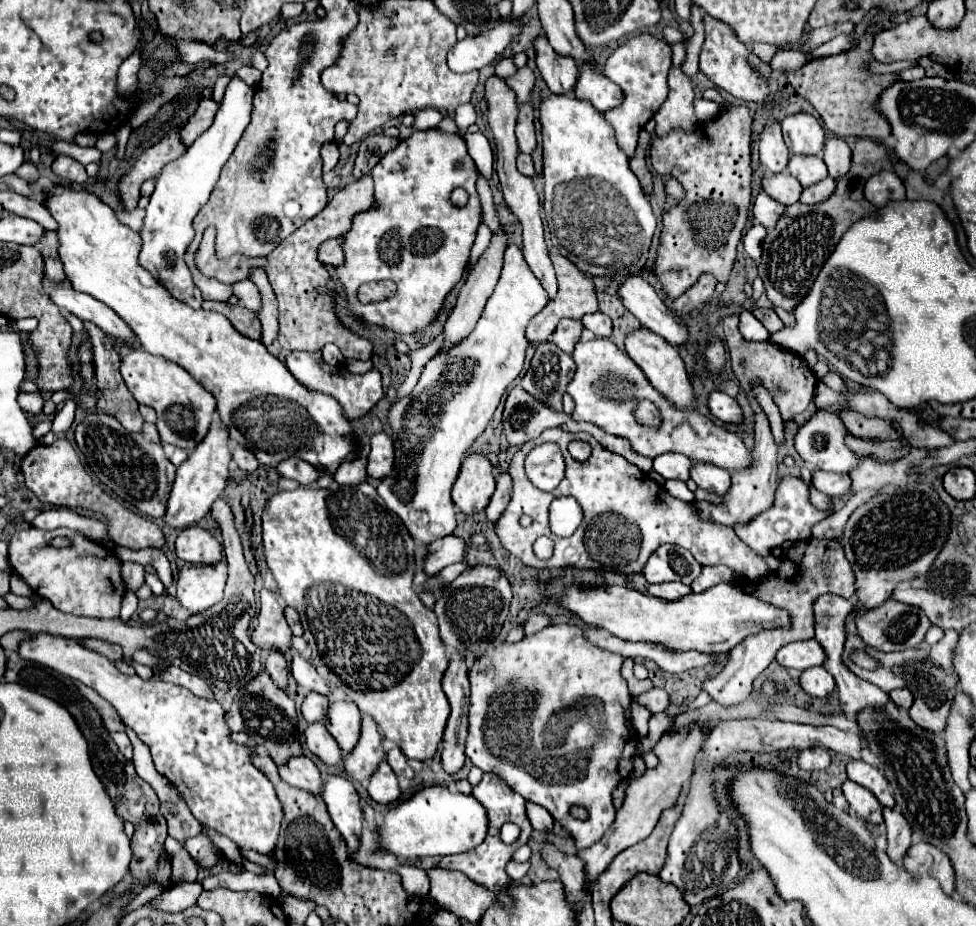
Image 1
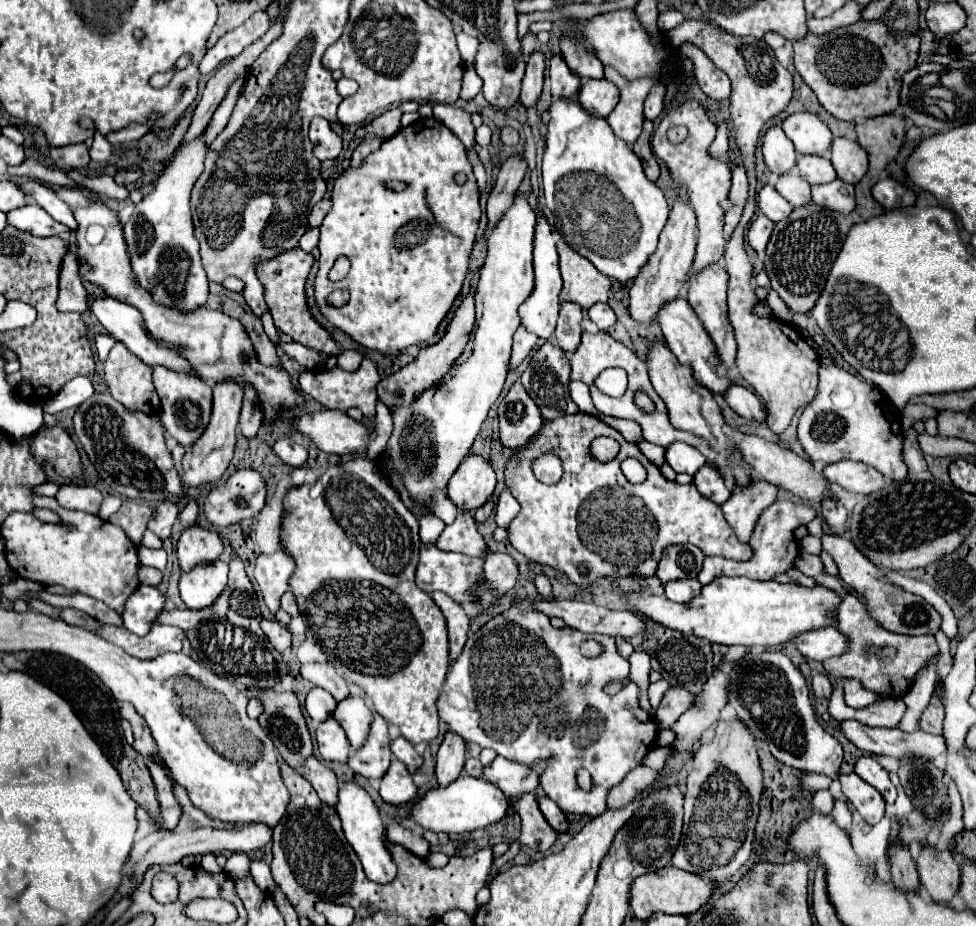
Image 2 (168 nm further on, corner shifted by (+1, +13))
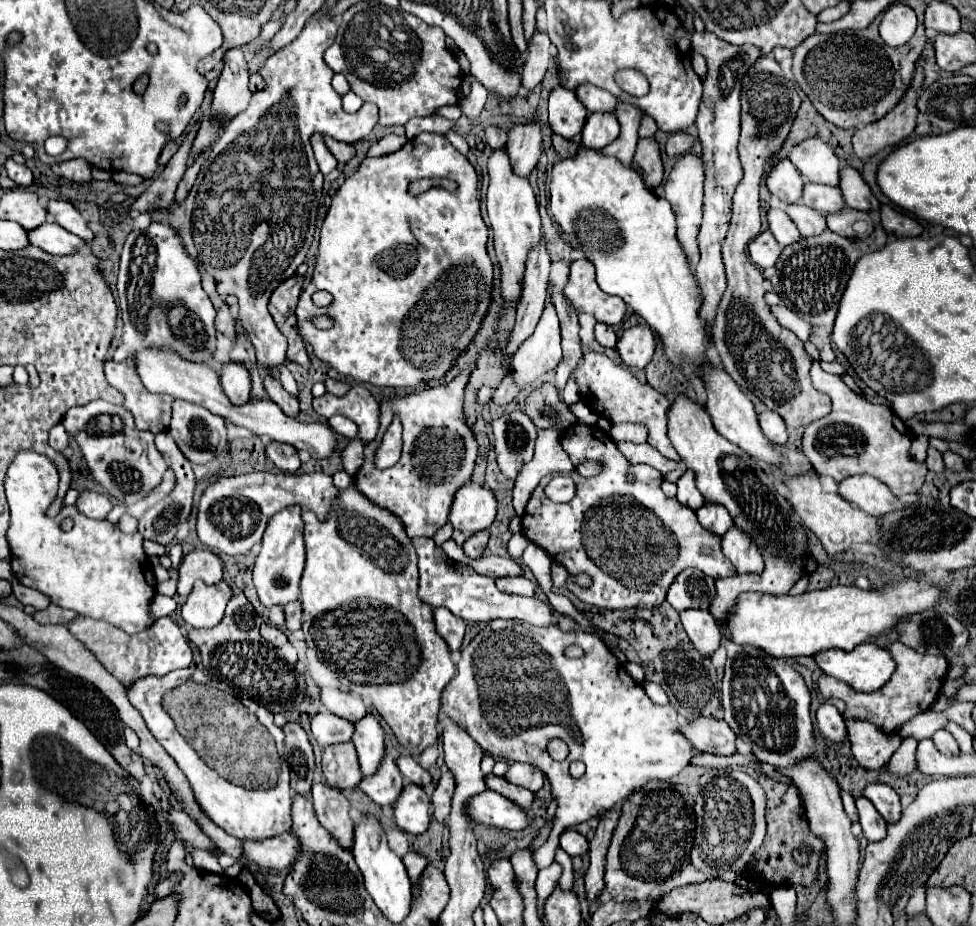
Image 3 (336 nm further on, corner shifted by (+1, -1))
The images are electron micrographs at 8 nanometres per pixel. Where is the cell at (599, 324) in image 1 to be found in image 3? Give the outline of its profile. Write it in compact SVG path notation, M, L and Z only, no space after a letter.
M596 323L596 341L602 345L602 347L616 347L616 331L612 325L606 325L606 323Z

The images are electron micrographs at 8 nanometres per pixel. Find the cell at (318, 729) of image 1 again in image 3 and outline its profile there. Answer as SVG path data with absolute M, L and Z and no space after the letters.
M352 743L328 745L322 755L322 771L330 787L352 789L360 783L362 773L354 759Z

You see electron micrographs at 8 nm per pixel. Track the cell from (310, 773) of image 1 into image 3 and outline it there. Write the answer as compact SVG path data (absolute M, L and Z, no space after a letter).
M316 783L312 787L314 797L314 811L318 815L318 821L324 829L328 829L340 845L346 849L352 849L352 827L354 821L348 815L348 799L342 795L340 789L332 789L330 785Z

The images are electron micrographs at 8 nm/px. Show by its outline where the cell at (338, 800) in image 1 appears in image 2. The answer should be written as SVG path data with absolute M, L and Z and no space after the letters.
M348 781L348 783L342 783L340 785L340 793L338 793L338 805L336 805L336 811L342 819L342 829L346 833L346 839L348 843L352 845L352 849L358 853L360 861L362 861L362 867L364 867L364 873L370 881L374 883L390 883L396 879L396 873L398 873L398 867L396 867L396 861L392 859L392 853L388 849L388 839L386 839L386 827L382 823L382 817L378 813L378 807L374 805L372 797L356 783Z

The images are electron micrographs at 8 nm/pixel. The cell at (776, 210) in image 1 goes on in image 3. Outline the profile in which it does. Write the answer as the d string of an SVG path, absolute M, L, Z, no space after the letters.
M770 207L768 213L768 225L770 225L770 233L776 237L776 241L786 247L788 243L796 243L796 239L800 239L800 231L798 227L794 225L794 221L782 211L782 209L776 209L776 207Z

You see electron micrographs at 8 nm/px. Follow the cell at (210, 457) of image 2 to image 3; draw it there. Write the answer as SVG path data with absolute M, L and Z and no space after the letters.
M236 363L224 365L220 371L220 385L232 405L244 405L250 399L250 373Z

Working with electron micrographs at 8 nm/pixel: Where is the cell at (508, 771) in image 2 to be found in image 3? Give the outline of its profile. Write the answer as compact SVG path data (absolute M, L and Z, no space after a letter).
M510 763L510 769L504 775L504 779L512 785L518 785L518 787L530 789L532 793L538 793L546 781L546 775L538 767L532 767L526 763Z

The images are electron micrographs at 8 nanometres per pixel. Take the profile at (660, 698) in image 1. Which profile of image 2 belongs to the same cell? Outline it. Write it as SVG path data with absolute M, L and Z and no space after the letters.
M672 687L666 695L664 695L664 699L662 699L662 703L660 703L660 707L656 709L656 713L654 713L654 717L656 717L656 721L662 725L662 727L672 727L676 721L678 721L678 717L686 711L686 709L690 709L694 705L694 695L692 693L688 693L686 689L682 689L682 687Z

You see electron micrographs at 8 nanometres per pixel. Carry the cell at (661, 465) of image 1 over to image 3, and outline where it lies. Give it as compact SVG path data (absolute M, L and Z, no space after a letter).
M686 471L686 473L678 479L676 485L678 485L678 495L676 495L676 499L678 499L680 503L684 503L684 505L688 505L688 507L692 507L692 509L702 507L704 495L698 491L698 487L696 487L696 477L694 477L692 471Z

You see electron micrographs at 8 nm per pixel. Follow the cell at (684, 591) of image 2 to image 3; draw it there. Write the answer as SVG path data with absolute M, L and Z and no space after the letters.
M686 609L686 611L680 611L680 621L682 621L688 637L692 639L694 647L702 655L710 655L712 651L718 649L722 633L720 633L718 621L710 615L710 611Z

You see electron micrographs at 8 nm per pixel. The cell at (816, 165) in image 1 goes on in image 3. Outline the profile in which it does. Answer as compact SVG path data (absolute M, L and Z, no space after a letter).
M806 183L800 201L804 205L820 211L822 215L844 207L844 199L842 199L840 189L832 187L832 185L820 185L820 183Z

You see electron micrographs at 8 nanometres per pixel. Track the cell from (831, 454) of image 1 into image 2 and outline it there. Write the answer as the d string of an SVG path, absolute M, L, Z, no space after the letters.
M820 365L820 385L816 399L802 411L798 423L798 439L806 455L814 463L838 463L844 459L862 461L878 469L892 481L902 481L908 467L902 461L902 429L896 407L884 397L876 385L870 385L856 375L836 365Z

